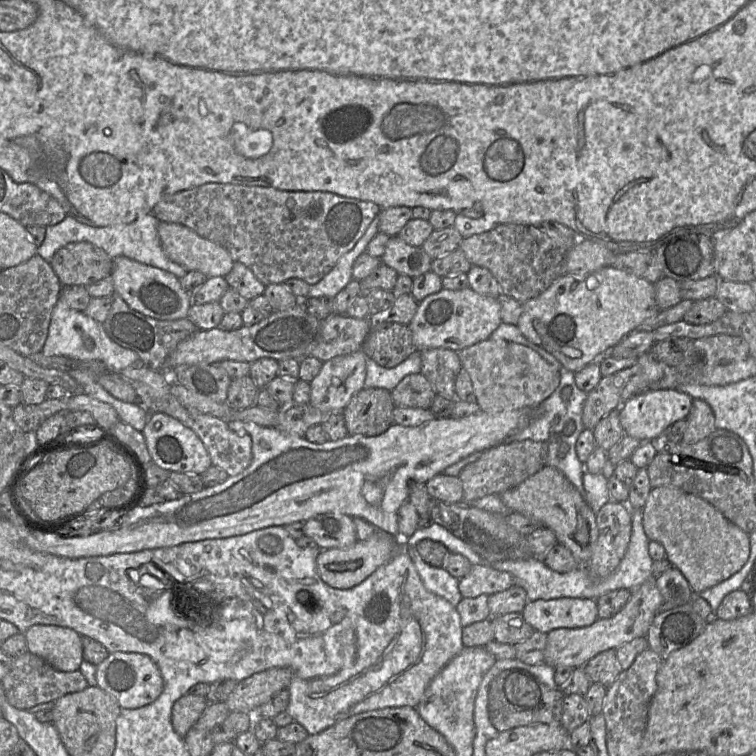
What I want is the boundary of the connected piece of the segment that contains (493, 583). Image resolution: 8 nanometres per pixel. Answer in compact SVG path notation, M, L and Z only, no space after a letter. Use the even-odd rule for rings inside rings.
M472 565L469 573L459 579L459 591L464 598L475 598L482 594L492 595L516 584L515 577L505 571L487 565Z

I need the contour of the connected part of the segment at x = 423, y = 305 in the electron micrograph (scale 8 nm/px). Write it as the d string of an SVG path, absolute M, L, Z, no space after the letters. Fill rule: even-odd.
M470 287L463 290L441 289L418 303L409 327L416 350L447 348L459 352L476 343L489 339L502 323L502 299L485 297Z

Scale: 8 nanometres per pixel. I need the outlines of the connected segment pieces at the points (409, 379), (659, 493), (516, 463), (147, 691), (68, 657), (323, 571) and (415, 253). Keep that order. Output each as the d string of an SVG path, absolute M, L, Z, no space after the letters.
M409 374L391 391L391 397L398 407L430 408L436 392L430 382L421 374Z
M672 486L651 489L643 512L643 527L647 537L659 542L666 551L666 559L678 568L687 579L694 593L711 588L738 572L750 555L750 536L730 522L708 501Z
M533 440L502 442L484 450L480 457L467 464L458 477L463 488L463 501L474 500L491 494L500 494L511 489L546 465L547 444Z
M114 652L96 666L97 686L113 696L122 709L135 709L155 701L164 682L157 664L146 654Z
M36 624L23 633L28 651L63 672L79 670L83 662L82 636L68 627Z
M380 531L370 538L356 541L346 548L321 549L317 556L317 570L322 580L329 586L337 589L350 589L369 577L377 568L390 561L400 550L403 540Z
M397 235L390 237L381 257L383 264L411 278L431 271L432 261L422 246L411 246Z

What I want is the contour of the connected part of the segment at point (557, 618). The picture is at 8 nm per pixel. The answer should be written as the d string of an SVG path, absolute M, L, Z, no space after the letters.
M589 598L528 601L521 613L535 631L544 633L559 628L587 627L599 619L596 600Z

